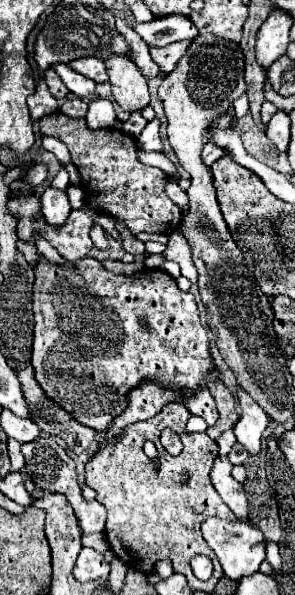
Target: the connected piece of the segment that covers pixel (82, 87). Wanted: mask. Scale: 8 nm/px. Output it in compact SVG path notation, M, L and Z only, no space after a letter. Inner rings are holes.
M54 64L52 68L56 70L56 74L60 76L60 80L66 84L66 88L72 94L76 94L80 98L92 98L94 96L96 84L92 80L86 80L82 74L74 72L68 64Z

